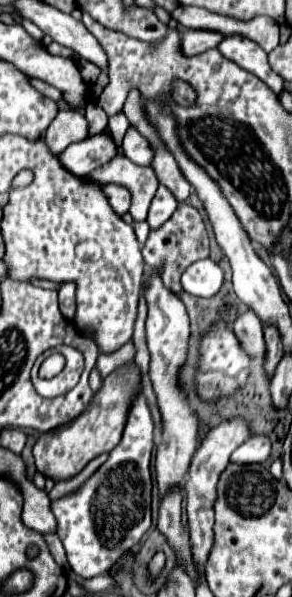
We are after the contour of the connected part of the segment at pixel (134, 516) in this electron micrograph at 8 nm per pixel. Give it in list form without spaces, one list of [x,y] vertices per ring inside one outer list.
[[[140,395],[132,403],[122,441],[110,451],[104,465],[76,491],[52,501],[52,513],[58,523],[58,537],[64,543],[70,569],[92,579],[108,573],[148,531],[150,527],[150,457],[154,447],[154,423],[146,399]]]

